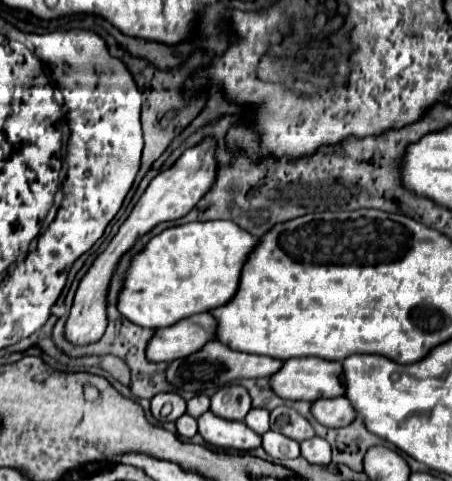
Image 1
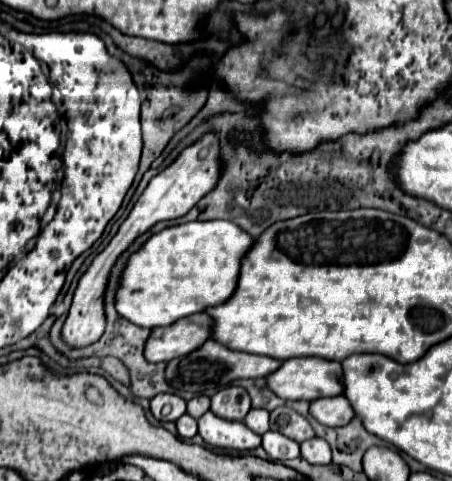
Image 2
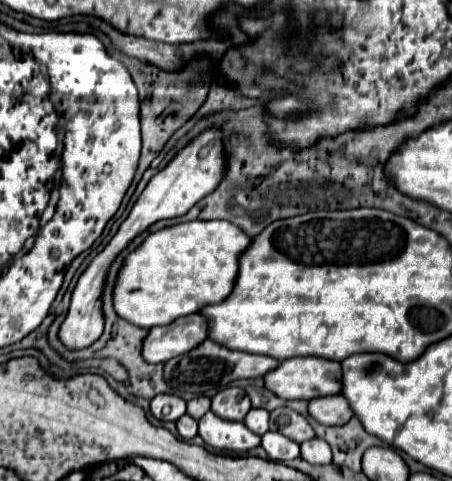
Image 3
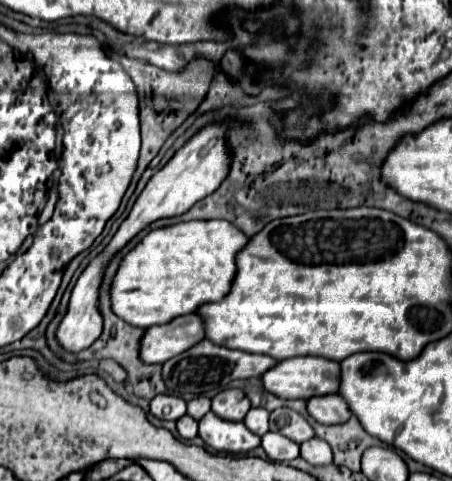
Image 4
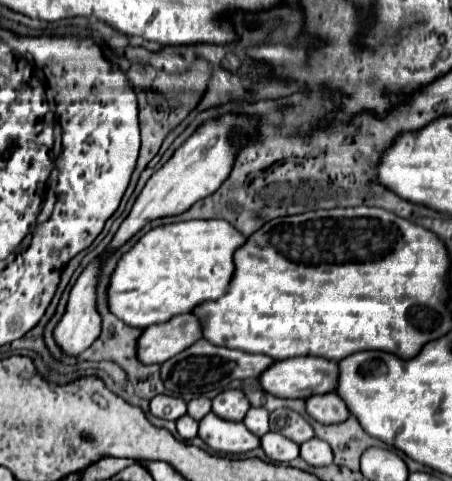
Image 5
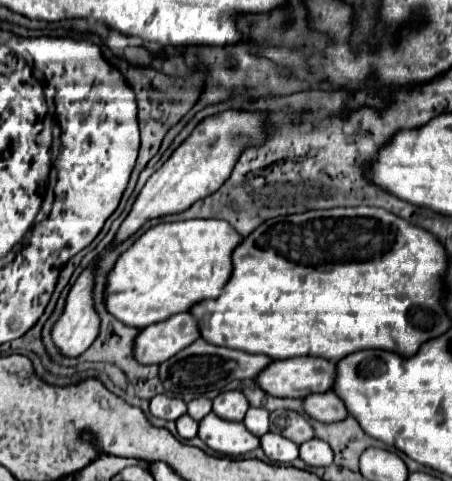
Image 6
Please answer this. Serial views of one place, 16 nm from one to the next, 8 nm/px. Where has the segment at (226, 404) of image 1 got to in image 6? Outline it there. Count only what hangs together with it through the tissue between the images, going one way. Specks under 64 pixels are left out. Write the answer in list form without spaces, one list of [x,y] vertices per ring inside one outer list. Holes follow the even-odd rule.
[[[240,390],[222,392],[212,402],[212,412],[216,416],[220,416],[224,420],[232,420],[232,422],[242,422],[248,408],[250,408],[250,404]]]

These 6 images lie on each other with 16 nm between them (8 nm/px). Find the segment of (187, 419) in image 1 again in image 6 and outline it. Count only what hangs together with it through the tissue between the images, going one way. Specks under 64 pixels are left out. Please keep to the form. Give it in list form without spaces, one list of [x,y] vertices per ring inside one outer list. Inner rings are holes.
[[[184,414],[182,418],[178,418],[176,426],[178,426],[180,438],[184,438],[184,440],[190,440],[190,438],[194,438],[198,434],[198,422],[192,420],[188,414]]]

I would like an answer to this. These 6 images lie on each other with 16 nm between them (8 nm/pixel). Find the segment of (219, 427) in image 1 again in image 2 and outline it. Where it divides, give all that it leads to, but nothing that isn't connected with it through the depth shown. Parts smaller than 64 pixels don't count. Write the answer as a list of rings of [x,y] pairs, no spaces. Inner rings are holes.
[[[206,412],[198,418],[198,434],[204,438],[206,444],[220,450],[246,452],[258,448],[262,442],[262,438],[256,432],[252,432],[244,422],[230,422],[218,418],[212,412]]]

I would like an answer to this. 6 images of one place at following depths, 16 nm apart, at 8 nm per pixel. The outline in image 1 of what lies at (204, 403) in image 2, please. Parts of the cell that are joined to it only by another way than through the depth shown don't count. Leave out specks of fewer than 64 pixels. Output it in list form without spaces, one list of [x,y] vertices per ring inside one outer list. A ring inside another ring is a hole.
[[[194,396],[194,398],[190,398],[188,400],[188,408],[186,408],[186,412],[190,414],[190,416],[194,416],[194,418],[198,418],[200,414],[204,414],[206,410],[210,410],[210,398],[208,396]]]

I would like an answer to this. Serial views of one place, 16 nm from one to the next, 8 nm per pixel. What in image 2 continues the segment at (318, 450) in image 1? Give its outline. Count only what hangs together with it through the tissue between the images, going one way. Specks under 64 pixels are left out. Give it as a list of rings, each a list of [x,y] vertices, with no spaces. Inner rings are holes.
[[[314,436],[310,440],[304,440],[300,448],[302,448],[302,458],[308,460],[310,464],[330,464],[332,460],[330,444],[324,438]]]

